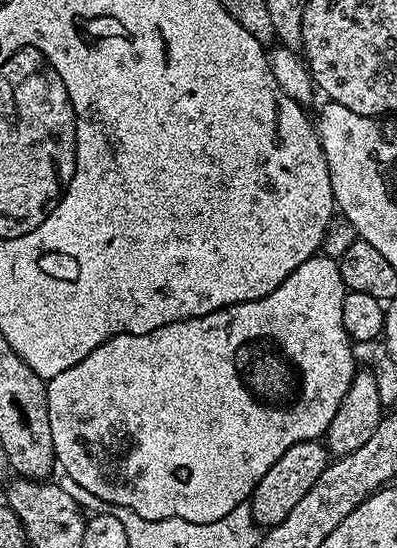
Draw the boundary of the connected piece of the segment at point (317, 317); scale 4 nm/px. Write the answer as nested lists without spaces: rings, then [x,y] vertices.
[[[317,253],[302,261],[302,265],[298,265],[298,269],[294,269],[294,273],[290,273],[290,277],[286,277],[286,281],[282,281],[282,285],[278,285],[278,289],[266,297],[235,303],[202,317],[174,321],[150,333],[115,335],[107,339],[101,347],[78,361],[78,365],[47,380],[50,429],[54,437],[57,464],[62,471],[64,467],[65,473],[86,494],[92,495],[93,500],[101,499],[112,507],[125,507],[150,521],[181,519],[191,523],[209,523],[226,517],[226,513],[233,511],[239,503],[251,500],[256,483],[266,477],[266,469],[270,469],[270,465],[274,465],[274,461],[278,461],[278,457],[282,457],[290,445],[311,439],[319,440],[327,432],[330,421],[334,421],[342,397],[346,397],[346,389],[350,389],[350,381],[358,370],[356,359],[352,356],[354,344],[342,325],[342,301],[345,294],[339,262]]]

